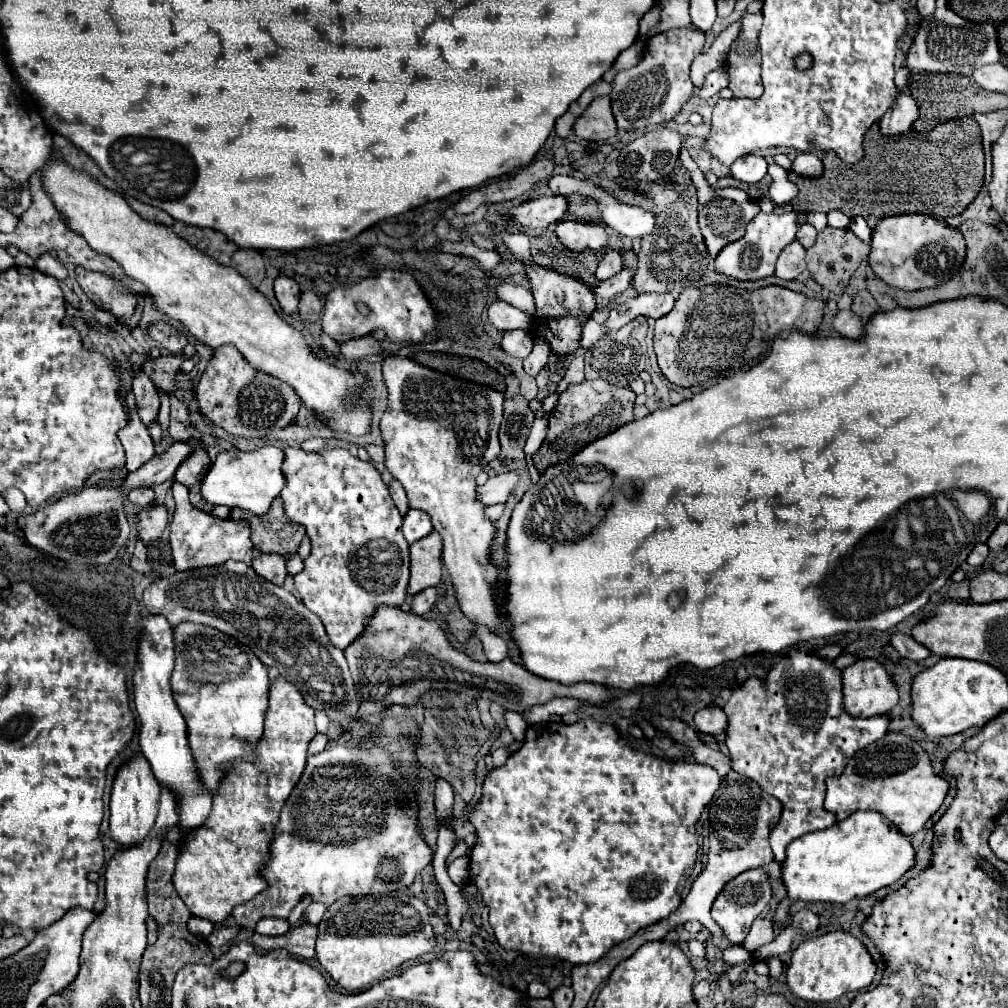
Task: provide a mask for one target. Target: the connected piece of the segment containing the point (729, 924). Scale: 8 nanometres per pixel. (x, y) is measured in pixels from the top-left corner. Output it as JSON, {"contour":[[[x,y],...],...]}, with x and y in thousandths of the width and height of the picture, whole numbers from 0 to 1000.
{"contour":[[[758,862],[738,864],[738,868],[732,868],[730,872],[726,872],[726,876],[722,876],[722,880],[718,880],[718,884],[714,886],[714,892],[710,892],[710,896],[706,898],[706,912],[716,920],[718,928],[726,936],[736,936],[744,924],[746,914],[762,898],[764,888],[766,888],[764,874],[762,874],[762,868],[758,866]]]}

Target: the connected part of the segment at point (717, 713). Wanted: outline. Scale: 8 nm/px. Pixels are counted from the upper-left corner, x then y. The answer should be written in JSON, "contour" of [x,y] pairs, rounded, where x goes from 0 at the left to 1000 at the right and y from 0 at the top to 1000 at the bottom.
{"contour":[[[698,701],[688,709],[688,719],[694,727],[712,729],[720,723],[722,715],[720,715],[720,709],[714,701]]]}

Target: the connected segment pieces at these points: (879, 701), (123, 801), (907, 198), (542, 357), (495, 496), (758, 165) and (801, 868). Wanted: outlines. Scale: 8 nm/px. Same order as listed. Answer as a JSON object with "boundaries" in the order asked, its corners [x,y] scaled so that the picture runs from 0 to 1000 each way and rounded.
{"boundaries":[[[[851,654],[835,666],[837,705],[845,711],[879,709],[891,697],[891,686],[879,664],[865,654]]],[[[133,751],[127,759],[119,761],[111,793],[109,793],[109,830],[117,840],[133,840],[147,830],[149,822],[153,820],[155,807],[159,797],[159,779],[155,779],[155,773],[151,773],[151,765],[147,765],[147,757],[143,757],[143,751]]],[[[966,116],[938,120],[919,134],[901,132],[895,136],[875,136],[871,122],[857,134],[857,158],[849,166],[841,166],[827,150],[817,154],[817,172],[810,178],[794,176],[784,170],[784,178],[792,186],[788,207],[804,209],[835,209],[843,217],[857,215],[865,227],[875,215],[901,209],[921,211],[931,219],[952,213],[970,193],[976,182],[976,150],[974,134]]],[[[531,335],[530,344],[526,352],[520,357],[520,361],[529,361],[529,370],[534,371],[534,369],[539,365],[539,361],[543,360],[544,352],[547,349],[546,343],[537,335]]],[[[516,467],[496,469],[496,471],[492,471],[492,473],[486,473],[478,483],[474,483],[472,493],[474,493],[480,501],[502,499],[504,491],[508,489],[508,485],[512,483],[514,477],[516,477]]],[[[740,154],[734,156],[726,166],[724,172],[738,182],[752,182],[760,174],[760,158],[754,154]]],[[[849,805],[821,822],[800,826],[780,840],[776,876],[786,894],[839,896],[891,874],[907,858],[905,836],[869,805]]]]}

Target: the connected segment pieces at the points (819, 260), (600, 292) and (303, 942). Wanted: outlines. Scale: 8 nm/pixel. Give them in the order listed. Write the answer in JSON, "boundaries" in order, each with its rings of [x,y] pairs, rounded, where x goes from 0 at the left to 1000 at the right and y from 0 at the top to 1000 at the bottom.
{"boundaries":[[[[819,225],[817,229],[812,231],[810,241],[802,247],[800,251],[800,259],[802,259],[802,269],[806,273],[806,277],[815,283],[817,287],[833,293],[837,291],[837,285],[841,283],[845,271],[851,267],[851,263],[861,255],[863,245],[849,237],[849,233],[845,233],[843,227],[827,227],[827,225]]],[[[617,267],[613,273],[601,277],[601,279],[595,279],[587,289],[593,297],[599,297],[599,299],[605,299],[609,297],[611,293],[615,293],[619,287],[625,285],[625,277],[627,277],[627,271],[623,267]]],[[[300,916],[278,930],[262,930],[262,928],[252,926],[254,939],[258,939],[262,943],[284,941],[286,945],[290,945],[298,951],[312,951],[312,936],[313,936],[313,920],[310,916]]]]}

